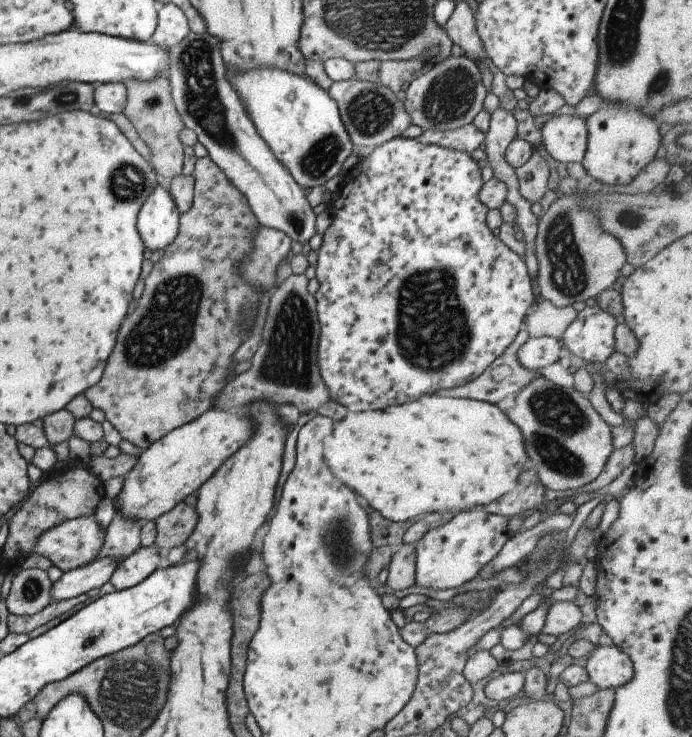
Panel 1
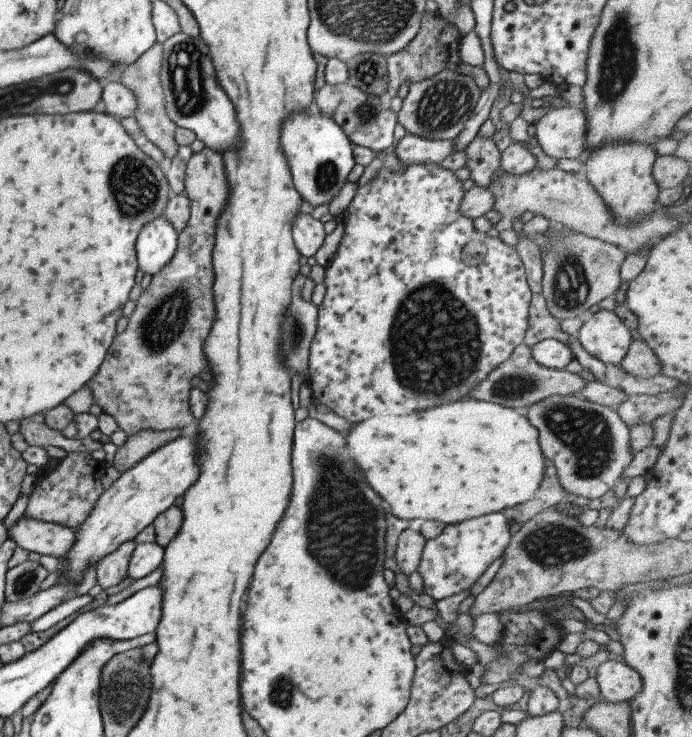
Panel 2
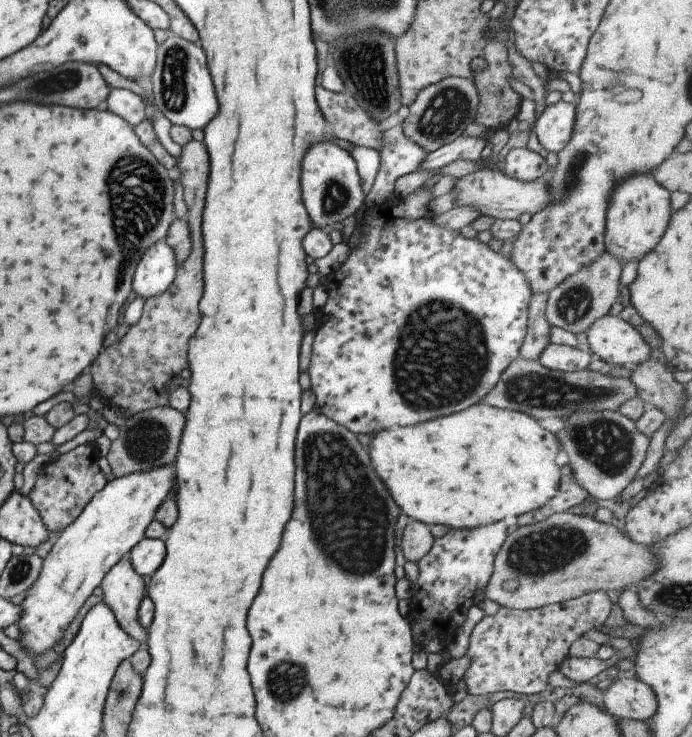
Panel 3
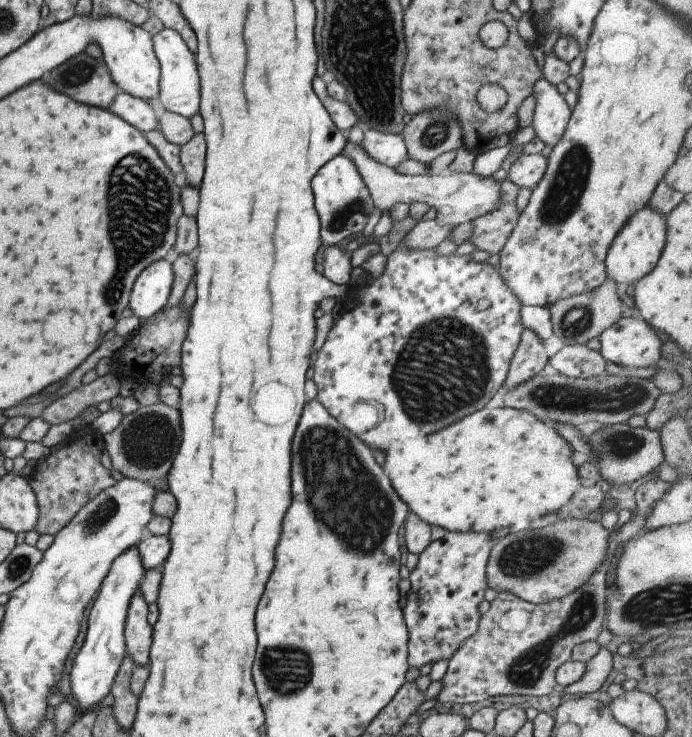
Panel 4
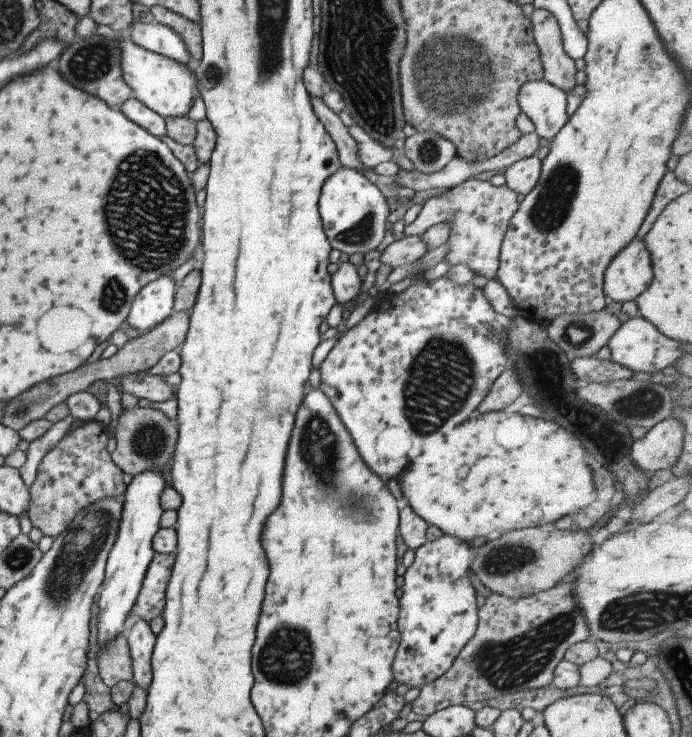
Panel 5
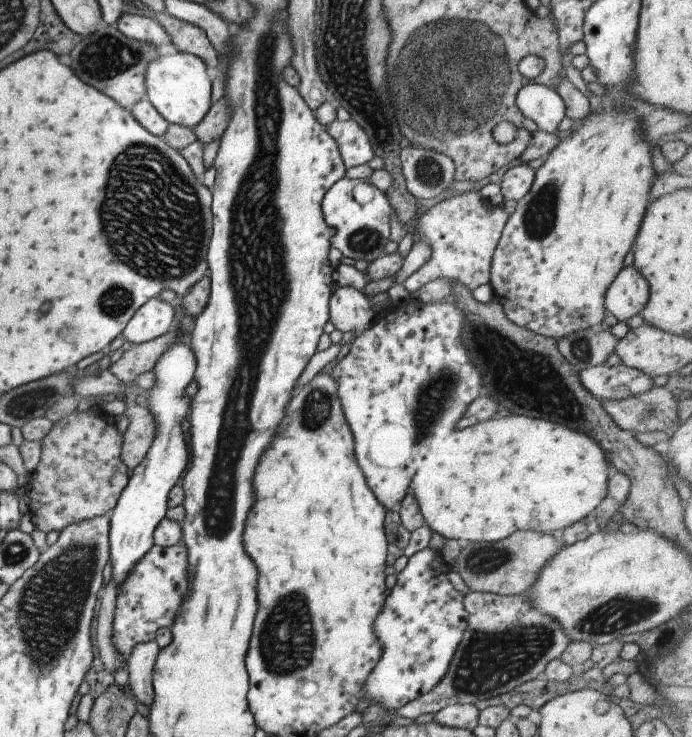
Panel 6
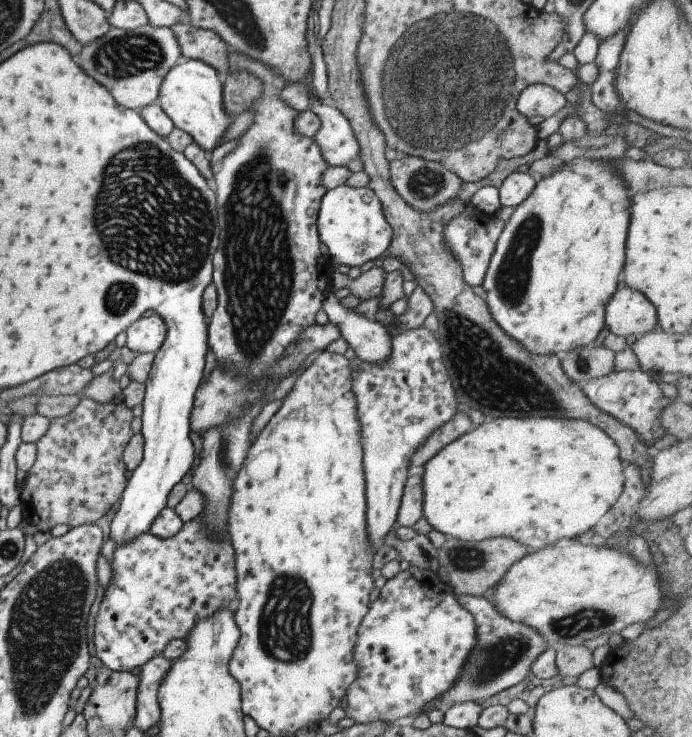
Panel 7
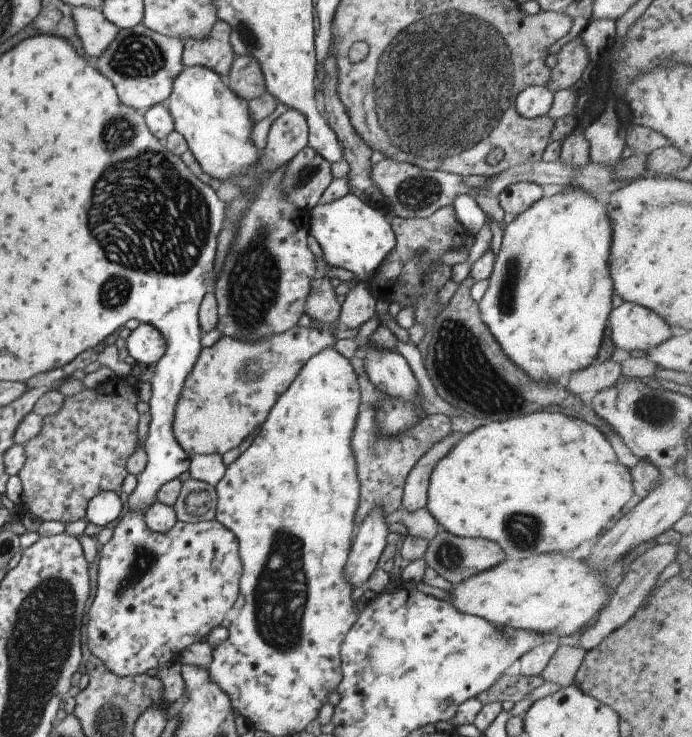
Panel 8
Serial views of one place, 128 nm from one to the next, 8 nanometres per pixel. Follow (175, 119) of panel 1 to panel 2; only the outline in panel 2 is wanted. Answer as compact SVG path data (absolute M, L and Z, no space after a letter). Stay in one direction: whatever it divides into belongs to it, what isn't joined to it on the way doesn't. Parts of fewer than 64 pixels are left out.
M155 42L131 66L125 66L120 76L120 83L126 86L137 100L137 110L135 110L134 118L139 130L143 132L143 136L147 140L150 140L163 152L163 156L167 160L172 160L173 163L178 146L174 139L176 126L165 114L165 106L163 106L163 89L161 88L161 82L159 82L161 58L162 44Z

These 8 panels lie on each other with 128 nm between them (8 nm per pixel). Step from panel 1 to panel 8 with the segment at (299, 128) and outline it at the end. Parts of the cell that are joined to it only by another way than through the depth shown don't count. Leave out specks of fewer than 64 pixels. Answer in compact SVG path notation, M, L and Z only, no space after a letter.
M349 192L334 202L314 206L307 211L307 215L310 235L321 248L325 266L343 268L359 281L369 280L379 268L381 260L396 244L387 215L380 208Z

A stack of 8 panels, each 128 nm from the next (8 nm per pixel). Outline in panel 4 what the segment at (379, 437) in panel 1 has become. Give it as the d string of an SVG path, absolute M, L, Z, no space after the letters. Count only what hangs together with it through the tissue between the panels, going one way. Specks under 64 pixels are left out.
M511 407L481 408L455 424L427 434L425 448L415 462L403 466L403 474L391 476L390 483L406 507L429 526L441 526L447 531L488 532L507 526L526 529L528 522L557 512L565 506L579 488L577 466L569 458L571 446L548 422L527 411Z

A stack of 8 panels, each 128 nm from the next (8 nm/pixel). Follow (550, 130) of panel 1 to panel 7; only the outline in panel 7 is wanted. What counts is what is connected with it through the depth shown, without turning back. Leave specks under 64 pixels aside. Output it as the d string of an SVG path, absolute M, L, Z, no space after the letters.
M530 84L517 97L516 109L525 118L547 118L559 112L568 103L563 92L546 84Z

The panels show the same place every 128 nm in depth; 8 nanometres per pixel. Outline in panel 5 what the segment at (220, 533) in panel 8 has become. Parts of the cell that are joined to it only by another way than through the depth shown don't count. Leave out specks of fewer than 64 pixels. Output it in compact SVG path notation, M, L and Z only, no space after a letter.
M154 553L145 570L139 594L135 596L135 602L129 610L129 614L125 616L124 634L129 632L129 628L135 624L136 620L145 620L149 624L153 618L161 614L163 604L165 604L163 590L169 580L171 564L173 564L171 554L165 556L165 554Z

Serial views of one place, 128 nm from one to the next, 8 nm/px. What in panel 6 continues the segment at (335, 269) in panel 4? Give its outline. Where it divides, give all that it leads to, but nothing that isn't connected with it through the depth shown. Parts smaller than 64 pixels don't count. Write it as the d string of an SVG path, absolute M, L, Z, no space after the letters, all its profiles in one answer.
M349 286L335 288L329 297L327 310L329 310L329 322L345 338L352 334L361 334L367 328L371 328L371 320L376 315L369 306L369 299L365 298L359 290Z

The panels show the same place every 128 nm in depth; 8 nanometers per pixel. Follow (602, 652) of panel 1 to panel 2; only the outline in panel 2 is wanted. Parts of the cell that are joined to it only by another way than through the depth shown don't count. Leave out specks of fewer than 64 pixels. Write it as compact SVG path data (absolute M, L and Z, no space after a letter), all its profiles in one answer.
M608 660L597 666L593 675L600 694L607 702L628 703L633 696L641 692L641 678L623 662Z

